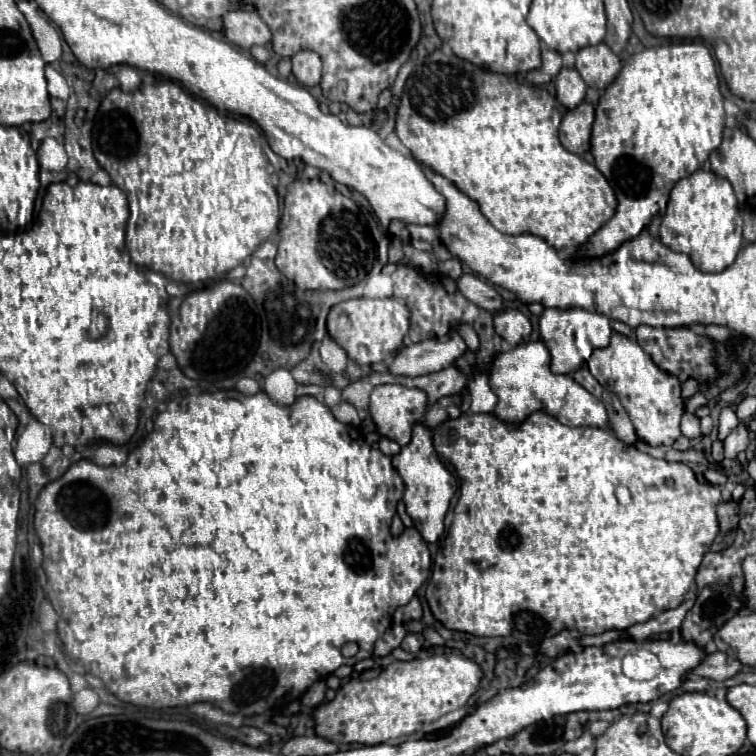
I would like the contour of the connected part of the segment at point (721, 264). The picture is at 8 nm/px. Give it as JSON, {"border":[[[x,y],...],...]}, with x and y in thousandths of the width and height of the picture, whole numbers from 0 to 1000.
{"border":[[[922,225],[890,246],[882,278],[874,291],[872,313],[890,333],[909,336],[917,352],[925,357],[954,360],[970,349],[983,323],[980,299],[983,288],[978,283],[967,241],[946,228]]]}

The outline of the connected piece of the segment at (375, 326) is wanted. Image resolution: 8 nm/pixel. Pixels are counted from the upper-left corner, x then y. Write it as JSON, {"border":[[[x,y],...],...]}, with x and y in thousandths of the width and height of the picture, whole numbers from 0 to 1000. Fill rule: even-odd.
{"border":[[[467,394],[443,402],[433,418],[435,444],[475,484],[507,479],[515,468],[520,471],[533,455],[533,444],[538,442],[538,437],[541,437],[541,410],[525,394],[507,394],[507,397]]]}

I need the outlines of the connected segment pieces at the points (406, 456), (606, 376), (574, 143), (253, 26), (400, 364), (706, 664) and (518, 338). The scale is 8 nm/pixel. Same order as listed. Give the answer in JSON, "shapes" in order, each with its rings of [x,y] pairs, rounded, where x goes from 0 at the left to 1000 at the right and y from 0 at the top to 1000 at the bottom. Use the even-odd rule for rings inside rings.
{"shapes":[[[[560,558],[546,561],[546,582],[541,585],[541,590],[530,593],[530,598],[525,601],[522,608],[525,608],[525,622],[536,638],[533,664],[536,664],[538,680],[544,683],[544,688],[549,693],[549,698],[557,704],[557,709],[565,717],[575,717],[586,706],[586,688],[594,675],[594,664],[604,648],[604,635],[583,614],[575,593],[573,593],[570,571]]],[[[816,439],[808,444],[808,455],[800,463],[798,463],[798,481],[806,481],[806,476],[808,476],[808,487],[803,484],[803,489],[795,489],[795,479],[790,474],[792,466],[787,466],[775,481],[780,493],[800,513],[806,513],[816,521],[816,526],[821,529],[821,534],[832,545],[832,553],[843,569],[843,577],[851,585],[856,585],[861,590],[872,590],[872,587],[888,590],[901,577],[898,558],[906,545],[898,503],[874,492],[872,484],[843,455],[835,458],[829,452],[829,447]],[[800,463],[806,471],[800,468]],[[808,466],[816,466],[816,471],[808,474]]],[[[771,132],[763,143],[753,146],[745,153],[739,167],[739,185],[753,201],[771,204],[779,198],[784,156],[787,156],[787,143],[776,132]]],[[[303,16],[298,19],[295,32],[295,48],[316,63],[329,66],[337,58],[351,61],[358,56],[358,40],[340,16]]],[[[595,437],[587,444],[530,460],[530,466],[525,466],[520,479],[515,481],[515,492],[533,497],[560,497],[567,492],[581,492],[602,481],[602,476],[615,466],[615,450],[606,439]]],[[[943,862],[938,865],[919,886],[917,892],[922,894],[930,894],[930,897],[940,897],[940,899],[948,899],[948,902],[956,902],[967,894],[972,894],[975,889],[983,886],[983,878],[975,873],[975,870],[967,870],[964,865],[959,862]]],[[[668,407],[668,410],[660,410],[655,418],[652,418],[652,426],[655,426],[655,437],[657,442],[676,458],[684,458],[689,455],[700,442],[702,442],[702,426],[694,415],[689,415],[687,410],[676,410],[676,407]]]]}

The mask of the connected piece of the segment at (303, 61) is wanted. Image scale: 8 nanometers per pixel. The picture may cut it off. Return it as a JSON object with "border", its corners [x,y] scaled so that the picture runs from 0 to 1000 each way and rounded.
{"border":[[[398,66],[388,74],[388,98],[401,114],[419,114],[425,108],[425,77],[414,66]]]}

